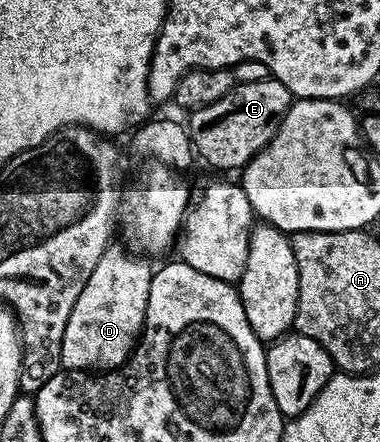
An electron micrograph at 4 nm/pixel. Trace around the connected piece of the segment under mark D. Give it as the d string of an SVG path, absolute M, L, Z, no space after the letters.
M109 248L97 260L93 276L81 288L69 324L65 324L65 340L61 340L61 367L65 370L106 372L118 370L131 356L140 334L149 300L149 284L153 273L142 257L126 249Z

